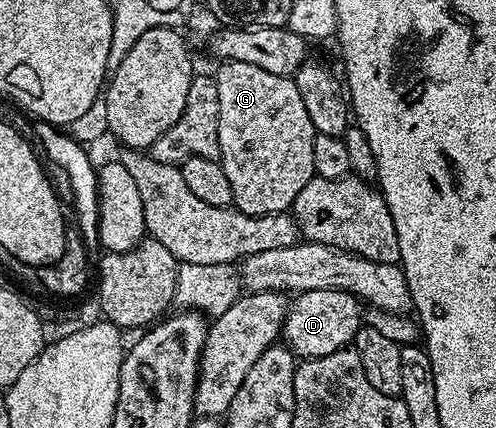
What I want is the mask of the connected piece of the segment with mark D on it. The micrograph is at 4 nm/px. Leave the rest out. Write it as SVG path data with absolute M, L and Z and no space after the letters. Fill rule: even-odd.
M343 289L297 293L288 306L288 314L284 320L283 344L300 359L330 355L351 346L362 324L360 308L362 305L358 298L352 293L345 293Z

